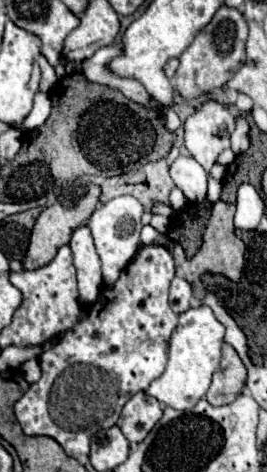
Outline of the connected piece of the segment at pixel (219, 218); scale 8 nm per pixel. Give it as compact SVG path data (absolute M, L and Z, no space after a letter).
M218 201L214 205L212 215L210 215L210 221L208 221L206 231L204 231L204 243L202 243L200 251L190 261L184 255L178 255L178 247L174 243L168 243L166 245L172 251L172 255L174 255L174 261L176 261L176 267L178 267L178 275L180 277L184 277L186 281L192 283L194 279L198 279L204 273L222 273L222 275L226 275L232 281L240 281L242 267L244 267L246 245L242 243L242 239L236 237L234 225L232 225L232 217L234 217L234 205L228 205L224 201Z

